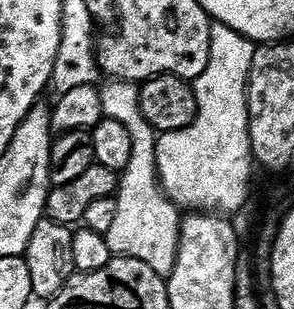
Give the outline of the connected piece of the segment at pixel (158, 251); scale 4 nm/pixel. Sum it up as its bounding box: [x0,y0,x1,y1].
[97,77,183,277]

